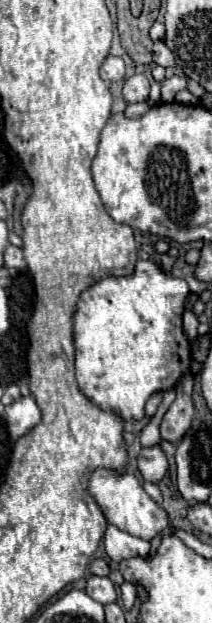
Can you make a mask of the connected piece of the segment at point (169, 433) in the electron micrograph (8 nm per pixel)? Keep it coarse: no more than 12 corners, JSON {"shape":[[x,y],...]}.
{"shape":[[193,374],[175,386],[177,398],[159,426],[163,440],[179,442],[195,414]]}

